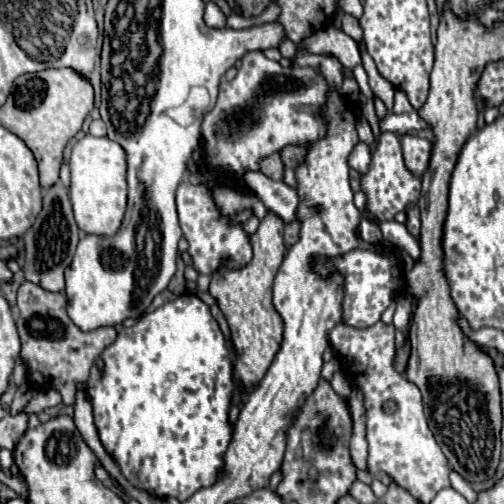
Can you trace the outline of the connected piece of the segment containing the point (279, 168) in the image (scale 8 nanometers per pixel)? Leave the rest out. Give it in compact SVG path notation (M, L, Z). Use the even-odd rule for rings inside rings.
M272 154L262 160L262 174L266 174L272 180L284 180L284 162L280 154Z

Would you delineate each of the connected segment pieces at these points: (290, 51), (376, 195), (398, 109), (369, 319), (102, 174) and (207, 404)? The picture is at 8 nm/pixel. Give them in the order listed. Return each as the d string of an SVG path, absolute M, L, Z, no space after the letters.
M324 28L318 30L310 36L306 36L300 42L292 42L292 40L284 40L280 44L280 54L282 56L296 56L300 50L306 50L310 54L334 54L342 66L346 68L354 68L360 62L360 50L358 44L346 36L342 30L336 28Z
M391 132L381 135L372 152L372 162L366 174L360 174L360 190L366 194L366 208L380 220L394 220L398 212L402 212L410 202L418 202L420 196L420 178L414 176L402 158L402 148L398 136Z
M396 90L396 96L394 96L394 113L401 114L403 112L410 112L410 110L412 110L412 104L408 102L406 94L400 92L400 90Z
M356 248L356 250L350 250L342 256L334 256L334 258L328 258L328 256L316 256L312 260L312 272L316 272L320 278L330 278L334 274L340 274L344 276L344 298L342 298L342 324L348 324L352 328L368 328L372 324L376 324L382 316L382 312L390 306L392 298L390 294L394 294L394 276L398 278L398 258L394 254L388 254L388 252L378 252L376 248Z
M86 134L72 148L70 176L70 202L78 228L86 234L114 236L120 230L128 198L126 154L122 146L108 138L92 138Z
M180 296L166 302L132 328L120 330L100 358L104 362L104 376L98 376L98 368L92 366L86 394L92 402L94 424L102 446L120 466L124 478L152 496L174 496L180 502L188 500L196 490L214 484L220 476L218 470L224 466L224 452L232 438L228 410L234 382L232 354L210 308L196 296Z

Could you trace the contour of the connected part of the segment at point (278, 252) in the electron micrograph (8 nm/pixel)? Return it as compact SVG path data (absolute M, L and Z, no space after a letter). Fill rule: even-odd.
M268 214L260 222L258 232L250 236L250 244L254 248L252 262L240 270L222 268L212 274L210 282L210 294L216 298L232 332L232 346L236 354L234 382L242 384L246 392L252 392L258 386L282 344L282 318L272 306L272 282L286 252L282 228L284 222L276 214Z

